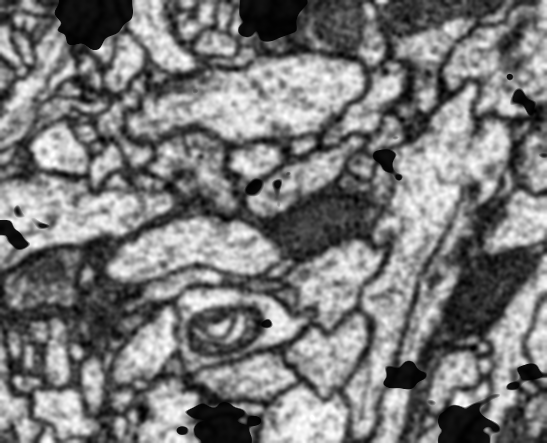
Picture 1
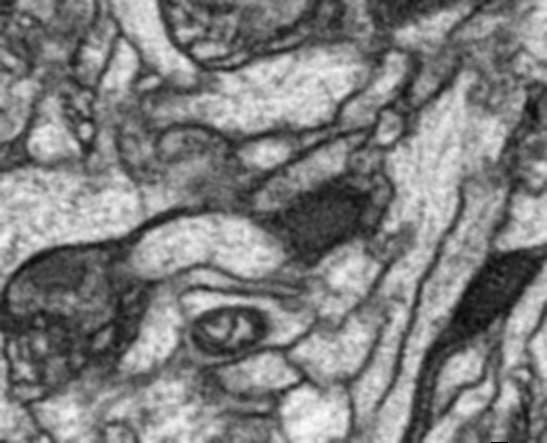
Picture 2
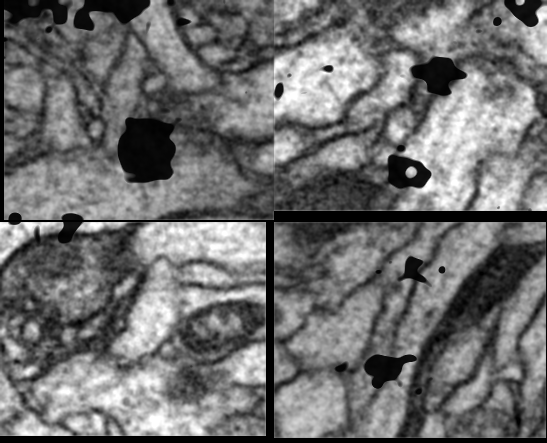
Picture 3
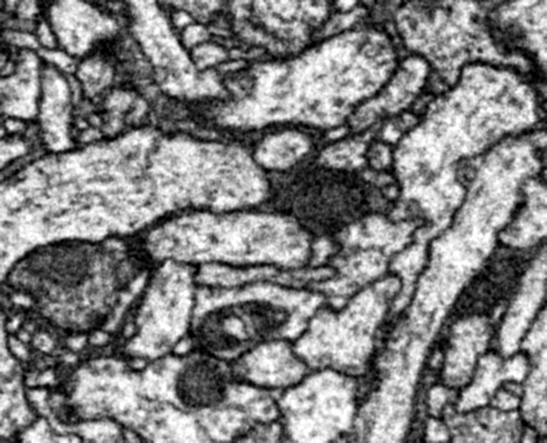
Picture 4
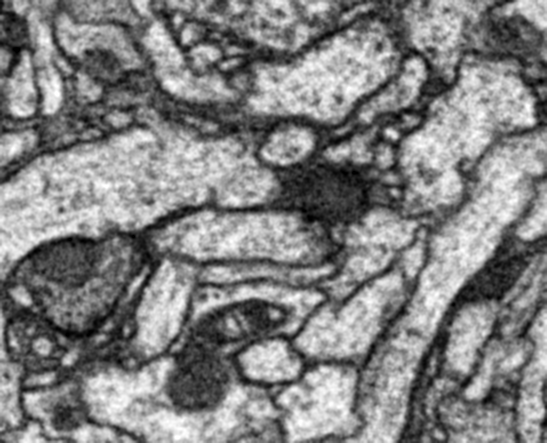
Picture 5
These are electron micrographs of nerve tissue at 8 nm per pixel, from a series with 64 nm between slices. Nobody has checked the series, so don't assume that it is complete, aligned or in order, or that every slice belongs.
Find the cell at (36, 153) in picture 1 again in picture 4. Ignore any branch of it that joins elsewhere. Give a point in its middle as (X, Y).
(55, 119)

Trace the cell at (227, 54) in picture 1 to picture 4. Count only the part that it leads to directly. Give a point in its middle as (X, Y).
(205, 56)

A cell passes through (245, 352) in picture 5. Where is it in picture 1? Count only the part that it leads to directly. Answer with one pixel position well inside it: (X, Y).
(259, 378)

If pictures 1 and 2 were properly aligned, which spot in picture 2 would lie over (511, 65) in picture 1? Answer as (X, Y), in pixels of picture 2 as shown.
(506, 56)

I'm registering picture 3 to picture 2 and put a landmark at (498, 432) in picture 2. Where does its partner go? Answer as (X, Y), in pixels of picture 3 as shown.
(490, 433)

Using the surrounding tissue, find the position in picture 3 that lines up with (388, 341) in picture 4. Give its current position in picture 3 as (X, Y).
(385, 335)

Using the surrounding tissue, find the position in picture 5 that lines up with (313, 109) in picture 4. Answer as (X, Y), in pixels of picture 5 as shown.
(314, 107)

